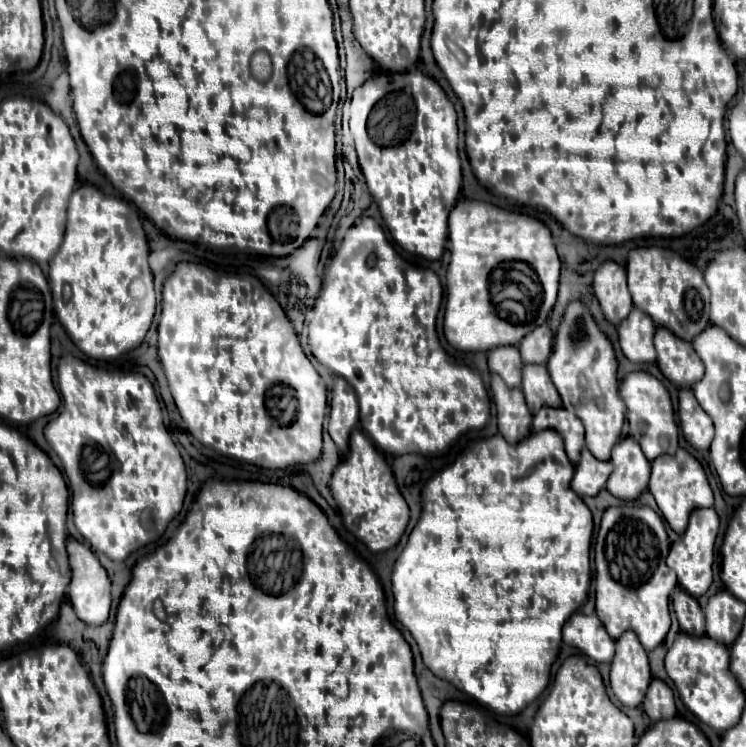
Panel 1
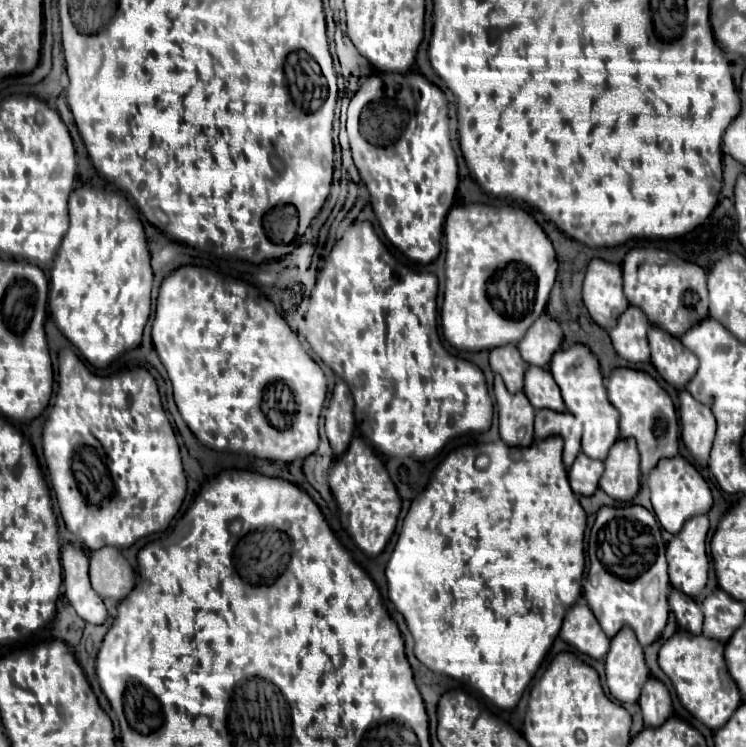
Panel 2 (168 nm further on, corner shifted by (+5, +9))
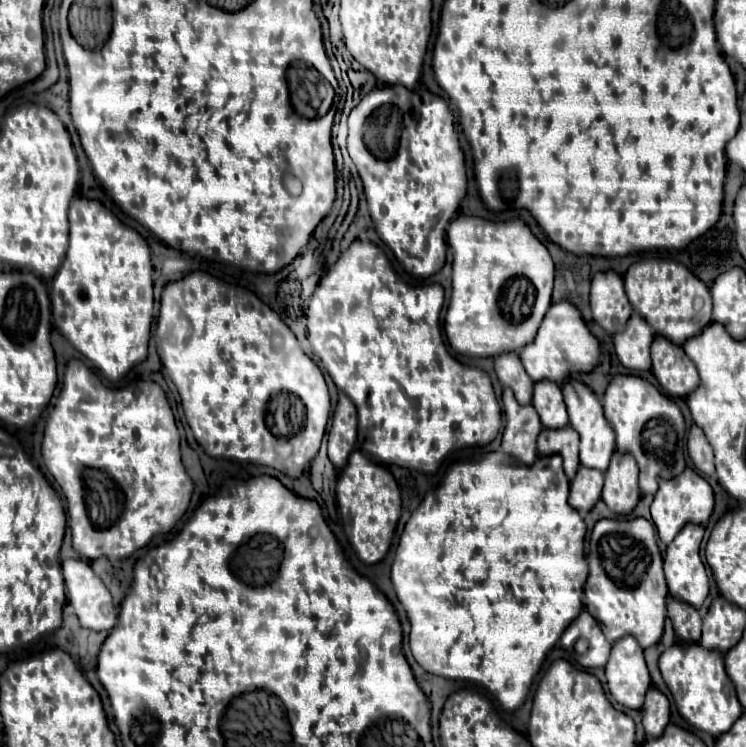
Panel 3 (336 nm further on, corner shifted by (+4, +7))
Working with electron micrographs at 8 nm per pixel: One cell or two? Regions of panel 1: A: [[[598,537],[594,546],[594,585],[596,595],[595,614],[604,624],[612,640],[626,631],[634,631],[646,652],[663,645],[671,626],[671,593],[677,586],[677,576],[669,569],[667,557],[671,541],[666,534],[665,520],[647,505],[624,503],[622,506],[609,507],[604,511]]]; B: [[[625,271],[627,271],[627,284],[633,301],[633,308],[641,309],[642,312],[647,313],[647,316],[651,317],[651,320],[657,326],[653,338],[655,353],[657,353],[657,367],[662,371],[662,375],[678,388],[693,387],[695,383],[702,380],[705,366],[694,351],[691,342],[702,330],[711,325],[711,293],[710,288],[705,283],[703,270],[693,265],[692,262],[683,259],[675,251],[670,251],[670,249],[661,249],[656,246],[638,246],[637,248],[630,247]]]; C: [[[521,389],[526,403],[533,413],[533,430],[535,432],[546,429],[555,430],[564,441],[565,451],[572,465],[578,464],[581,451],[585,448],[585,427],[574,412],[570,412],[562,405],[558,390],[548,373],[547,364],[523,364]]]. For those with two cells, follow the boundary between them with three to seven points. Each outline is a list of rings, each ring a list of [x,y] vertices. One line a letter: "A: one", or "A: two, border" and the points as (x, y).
A: one
B: two, border (657, 326), (667, 328), (680, 339), (690, 342)
C: two, border (563, 406), (545, 405), (533, 414)

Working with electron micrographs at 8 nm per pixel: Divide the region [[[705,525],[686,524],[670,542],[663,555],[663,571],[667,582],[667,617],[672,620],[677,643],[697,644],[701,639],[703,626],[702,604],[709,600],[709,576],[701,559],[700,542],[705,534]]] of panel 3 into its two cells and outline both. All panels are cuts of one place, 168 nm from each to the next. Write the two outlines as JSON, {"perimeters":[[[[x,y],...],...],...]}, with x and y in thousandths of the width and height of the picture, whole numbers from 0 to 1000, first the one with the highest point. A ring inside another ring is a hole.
{"perimeters":[[[[920,701],[898,726],[889,743],[889,764],[894,779],[897,799],[914,803],[930,814],[941,817],[944,803],[950,803],[950,771],[940,748],[938,726],[945,715],[945,703]]],[[[894,799],[894,826],[901,830],[903,837],[908,861],[924,863],[938,859],[942,838],[940,817],[914,806],[914,803]]]]}

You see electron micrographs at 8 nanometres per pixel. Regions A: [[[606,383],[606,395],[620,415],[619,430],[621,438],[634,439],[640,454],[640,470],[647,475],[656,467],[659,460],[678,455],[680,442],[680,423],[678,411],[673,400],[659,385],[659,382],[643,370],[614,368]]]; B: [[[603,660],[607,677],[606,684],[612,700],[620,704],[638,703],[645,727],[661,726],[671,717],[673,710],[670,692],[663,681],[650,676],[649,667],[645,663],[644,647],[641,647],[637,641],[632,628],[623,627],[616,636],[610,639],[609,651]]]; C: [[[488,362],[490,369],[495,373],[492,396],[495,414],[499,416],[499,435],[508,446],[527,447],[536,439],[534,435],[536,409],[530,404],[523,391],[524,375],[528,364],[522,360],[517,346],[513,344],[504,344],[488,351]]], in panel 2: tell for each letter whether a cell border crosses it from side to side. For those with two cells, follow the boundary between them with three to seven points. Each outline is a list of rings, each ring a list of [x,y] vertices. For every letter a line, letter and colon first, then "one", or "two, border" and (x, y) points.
A: one
B: two, border (650, 677), (640, 689), (638, 702)
C: two, border (495, 373), (500, 376), (502, 382), (510, 391), (522, 391)

